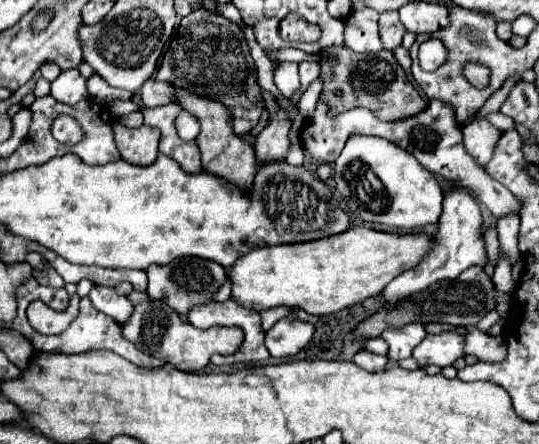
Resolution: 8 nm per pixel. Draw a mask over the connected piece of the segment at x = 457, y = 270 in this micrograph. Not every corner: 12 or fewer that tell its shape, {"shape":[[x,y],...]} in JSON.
{"shape":[[446,193],[434,249],[382,291],[398,305],[486,265],[480,209]]}

